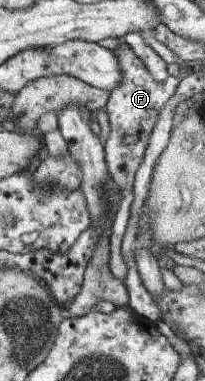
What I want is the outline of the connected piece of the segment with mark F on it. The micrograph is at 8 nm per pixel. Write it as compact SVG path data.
M121 41L113 51L117 58L122 76L119 85L110 91L106 102L106 112L110 121L110 138L105 143L106 164L110 173L111 188L114 192L121 190L131 191L135 171L141 165L149 135L157 123L157 117L169 97L175 93L179 82L178 77L169 76L165 82L159 83L148 74L143 62L134 54L134 51Z

